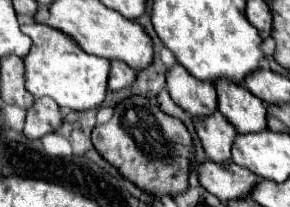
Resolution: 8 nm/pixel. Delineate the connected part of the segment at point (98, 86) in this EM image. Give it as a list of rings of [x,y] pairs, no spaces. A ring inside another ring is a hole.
[[[27,22],[21,30],[33,40],[29,54],[23,58],[25,64],[25,88],[35,96],[49,96],[61,108],[69,110],[91,110],[97,108],[107,94],[109,60],[83,52],[69,36],[49,28],[45,24]]]

